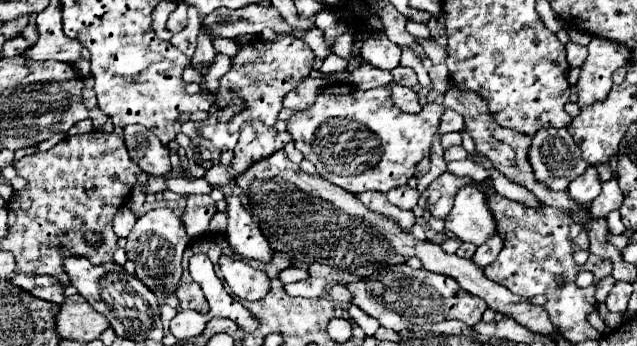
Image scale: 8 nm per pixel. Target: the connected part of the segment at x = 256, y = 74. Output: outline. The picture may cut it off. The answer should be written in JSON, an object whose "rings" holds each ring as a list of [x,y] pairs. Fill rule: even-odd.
{"rings":[[[280,33],[276,35],[274,41],[260,41],[260,37],[254,35],[248,41],[236,41],[236,43],[238,43],[238,53],[230,57],[232,61],[230,71],[218,79],[218,93],[214,103],[218,109],[224,109],[232,105],[232,97],[240,97],[246,107],[226,123],[202,125],[198,129],[198,135],[208,139],[220,151],[220,165],[224,167],[230,167],[232,163],[240,125],[244,121],[262,121],[264,125],[274,125],[278,111],[282,109],[284,95],[290,89],[294,89],[304,77],[308,77],[314,63],[312,49],[302,39],[290,33]]]}

